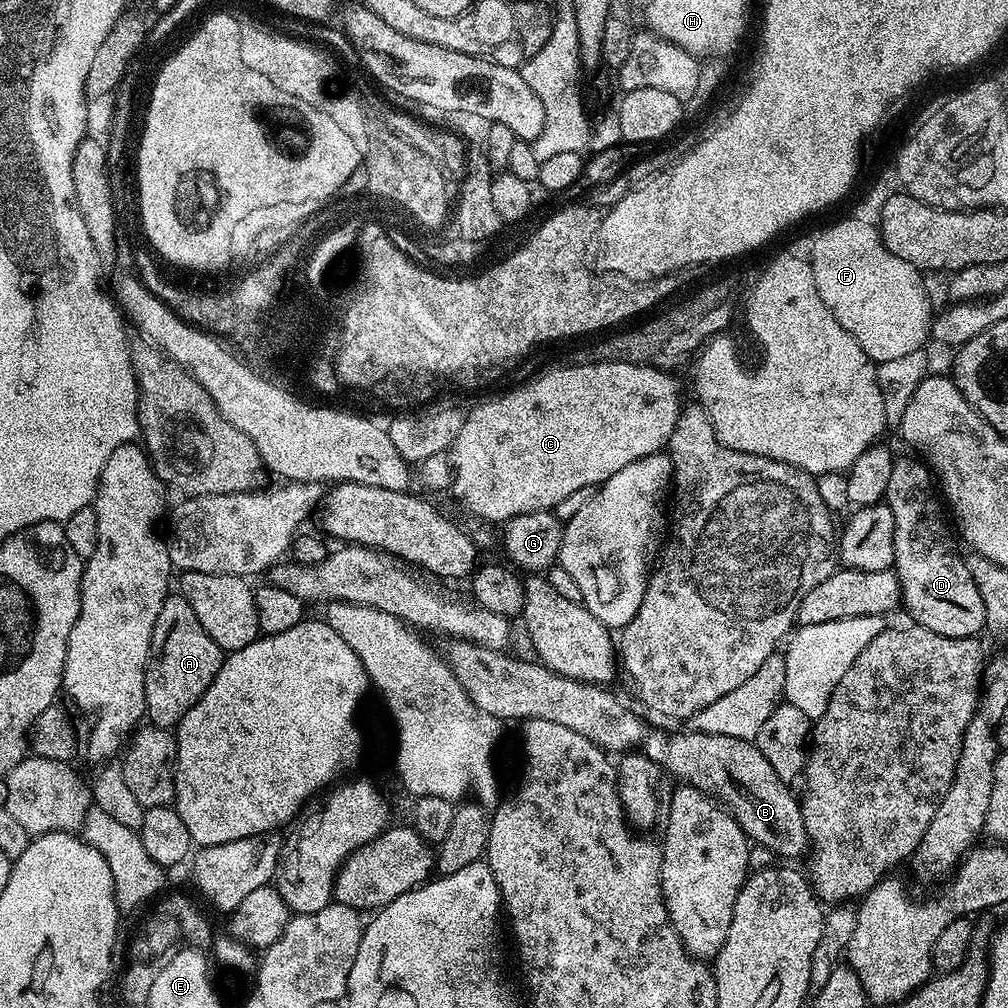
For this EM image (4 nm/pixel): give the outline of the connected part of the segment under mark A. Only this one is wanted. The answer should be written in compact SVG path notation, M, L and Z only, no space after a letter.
M170 594L158 610L150 654L144 675L144 710L147 719L159 728L175 729L181 718L206 694L210 682L224 665L225 651L202 630L190 602L179 594Z

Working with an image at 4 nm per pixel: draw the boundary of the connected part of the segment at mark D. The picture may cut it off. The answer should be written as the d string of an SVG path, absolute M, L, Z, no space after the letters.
M912 454L907 455L897 455L893 459L890 486L886 497L886 503L894 514L894 571L900 583L903 611L906 610L912 615L913 625L926 630L934 630L934 634L942 634L946 638L979 637L985 631L984 619L986 618L986 606L982 602L982 594L978 594L978 586L970 574L967 559L963 555L960 557L960 552L956 549L957 541L954 539L953 529L934 491L933 473L923 459Z

